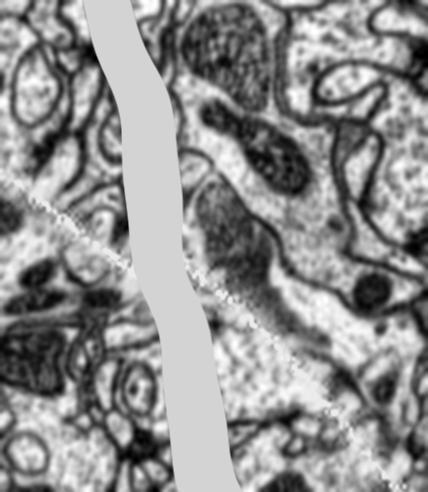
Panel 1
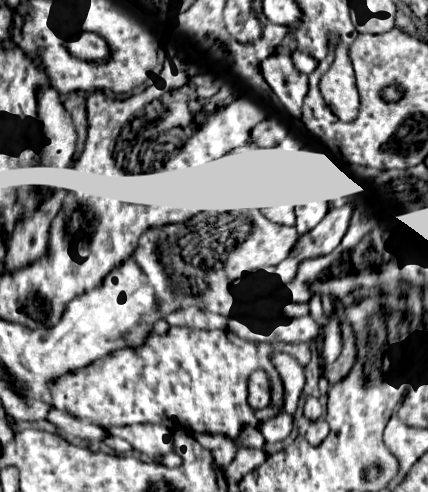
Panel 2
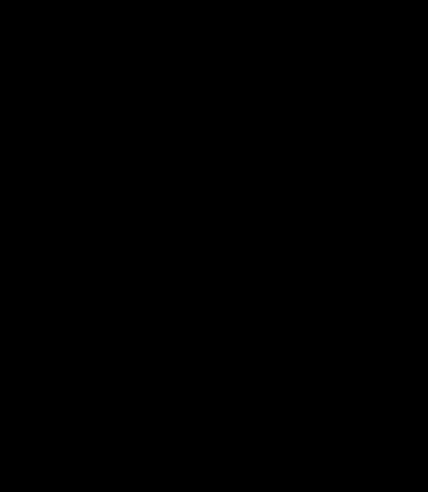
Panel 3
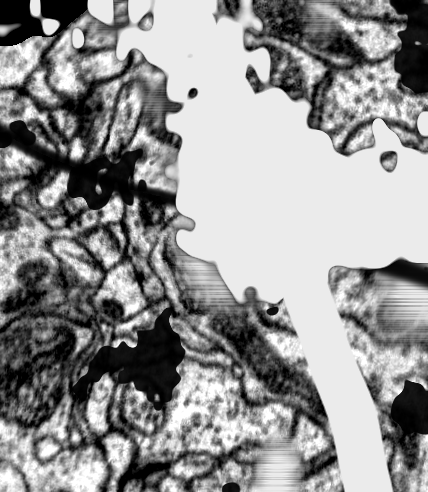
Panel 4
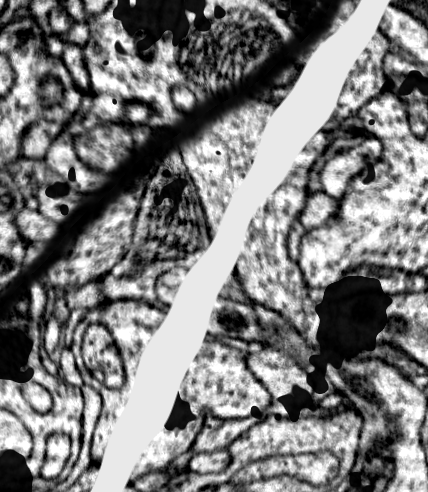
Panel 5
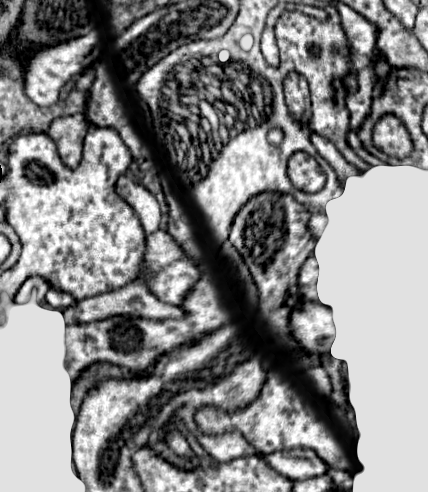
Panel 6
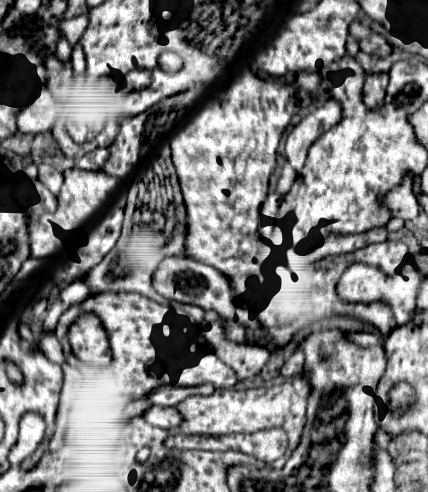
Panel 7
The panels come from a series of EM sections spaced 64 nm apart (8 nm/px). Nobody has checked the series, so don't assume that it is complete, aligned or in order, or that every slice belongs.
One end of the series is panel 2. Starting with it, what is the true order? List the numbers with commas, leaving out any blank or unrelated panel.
2, 1, 4, 6, 5, 7

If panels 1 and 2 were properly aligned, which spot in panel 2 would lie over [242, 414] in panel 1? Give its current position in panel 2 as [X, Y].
[211, 424]

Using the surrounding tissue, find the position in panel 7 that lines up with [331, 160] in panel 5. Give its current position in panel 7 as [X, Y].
[294, 128]

